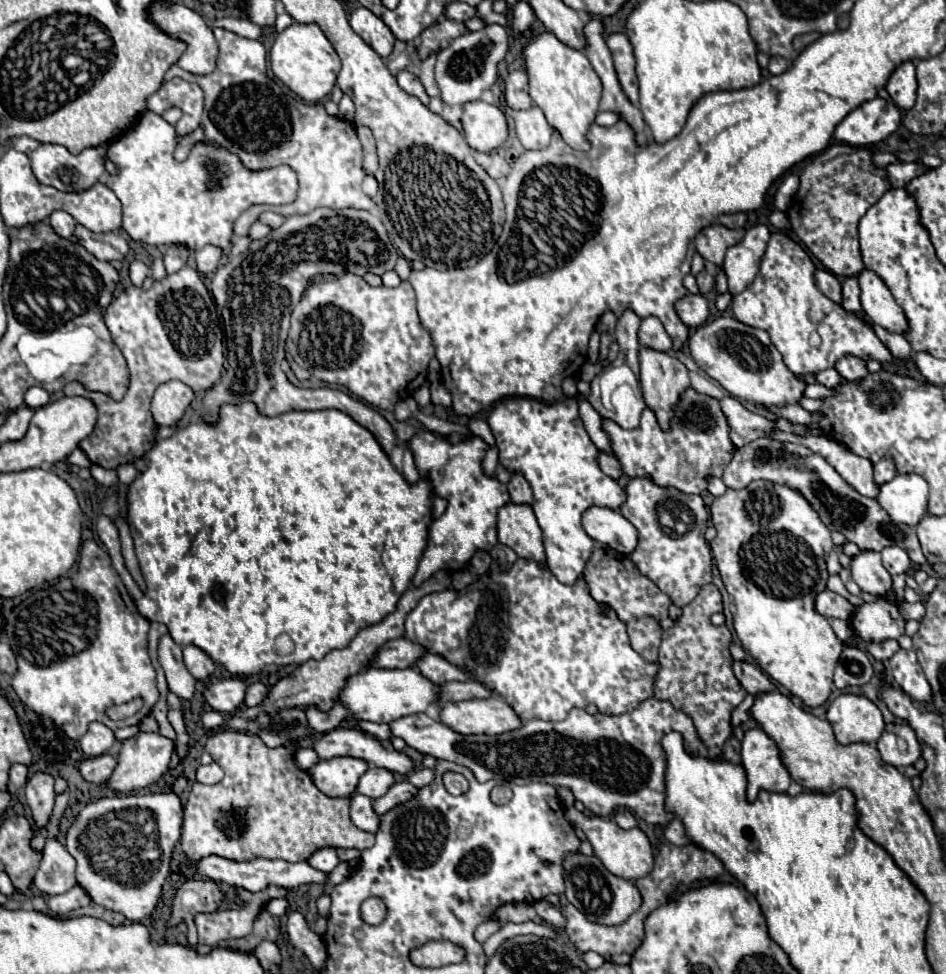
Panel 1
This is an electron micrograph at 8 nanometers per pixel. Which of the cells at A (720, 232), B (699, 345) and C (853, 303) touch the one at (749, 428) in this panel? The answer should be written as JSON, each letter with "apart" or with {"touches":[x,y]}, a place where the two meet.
{"A":"apart","B":{"touches":[736,398]},"C":"apart"}

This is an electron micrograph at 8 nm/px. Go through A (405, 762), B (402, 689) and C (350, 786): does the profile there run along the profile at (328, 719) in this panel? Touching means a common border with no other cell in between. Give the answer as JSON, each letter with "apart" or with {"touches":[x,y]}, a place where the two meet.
{"A":{"touches":[328,731]},"B":{"touches":[345,705]},"C":"apart"}

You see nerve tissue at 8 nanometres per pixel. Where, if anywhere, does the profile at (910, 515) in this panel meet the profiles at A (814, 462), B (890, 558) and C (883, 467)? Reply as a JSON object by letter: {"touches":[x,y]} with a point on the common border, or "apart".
{"A":{"touches":[890,517]},"B":"apart","C":{"touches":[888,481]}}

